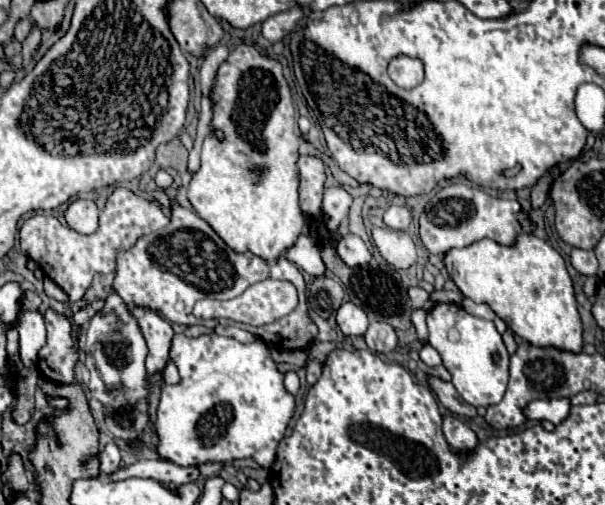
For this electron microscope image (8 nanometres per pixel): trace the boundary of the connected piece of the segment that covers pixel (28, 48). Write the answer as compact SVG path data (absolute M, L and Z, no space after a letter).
M32 25L32 31L30 31L30 35L24 39L24 49L22 49L22 53L24 53L24 65L32 59L32 53L36 51L36 47L40 45L40 27L38 25Z

